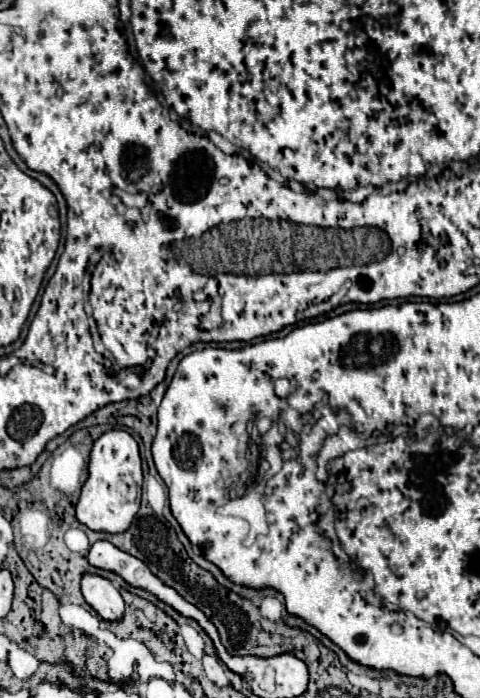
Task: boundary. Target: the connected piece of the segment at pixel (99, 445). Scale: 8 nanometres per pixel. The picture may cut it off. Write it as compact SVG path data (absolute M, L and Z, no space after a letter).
M126 430L104 432L94 442L90 454L88 480L82 486L82 494L76 506L78 522L94 532L126 532L140 508L142 483L142 461L136 440Z

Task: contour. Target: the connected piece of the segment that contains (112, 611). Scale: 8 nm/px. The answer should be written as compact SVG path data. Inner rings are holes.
M84 574L82 594L104 622L120 622L124 618L124 600L108 580L96 574Z

